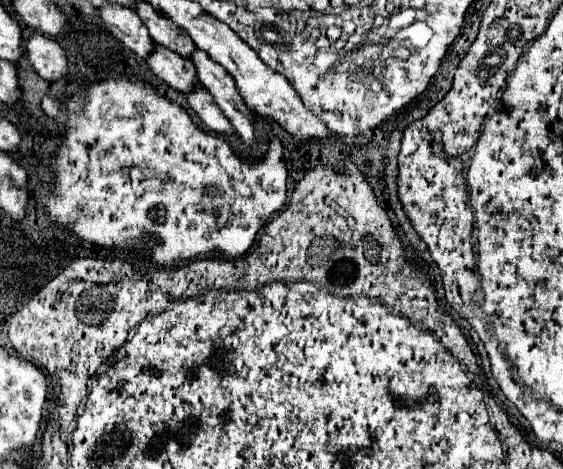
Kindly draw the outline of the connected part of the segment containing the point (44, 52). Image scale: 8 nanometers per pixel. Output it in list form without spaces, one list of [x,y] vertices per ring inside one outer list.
[[[34,32],[26,40],[26,50],[28,50],[28,60],[32,62],[34,70],[40,74],[40,78],[44,78],[48,82],[58,82],[68,76],[66,52],[62,50],[62,46],[56,40],[52,40],[40,32]]]

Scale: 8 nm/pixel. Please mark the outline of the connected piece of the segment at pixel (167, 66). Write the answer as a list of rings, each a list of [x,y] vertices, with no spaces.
[[[156,44],[156,50],[148,56],[146,62],[160,80],[184,94],[192,92],[200,84],[194,64],[160,44]]]

